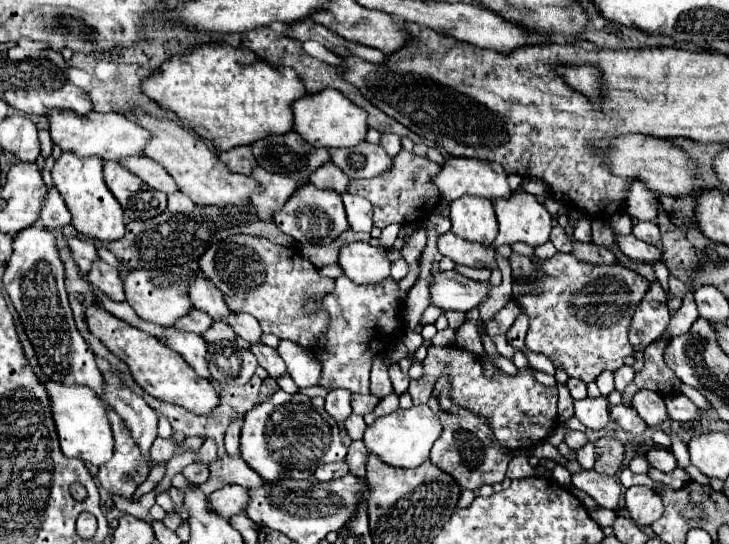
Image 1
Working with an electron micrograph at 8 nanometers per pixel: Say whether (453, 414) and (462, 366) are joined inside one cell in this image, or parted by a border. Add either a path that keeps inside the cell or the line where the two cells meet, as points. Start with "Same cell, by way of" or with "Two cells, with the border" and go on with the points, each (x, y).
Two cells, with the border (427, 404), (437, 379), (447, 373), (451, 382), (450, 398), (459, 407), (464, 407), (475, 415), (482, 417), (484, 422), (487, 422), (491, 428)

